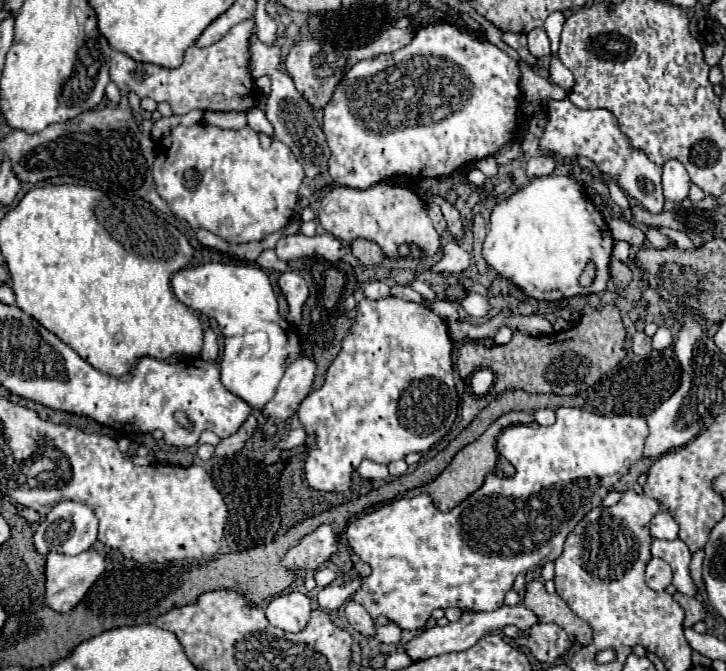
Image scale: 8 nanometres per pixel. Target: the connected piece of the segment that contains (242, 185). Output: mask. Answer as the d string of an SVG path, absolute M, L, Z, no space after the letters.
M180 124L172 130L172 138L168 136L160 140L156 146L156 162L152 174L160 196L168 202L176 218L186 220L194 230L206 228L230 244L264 240L266 236L284 228L294 214L298 188L304 180L304 170L286 144L272 140L270 148L262 148L258 134L250 126L234 132L208 124Z

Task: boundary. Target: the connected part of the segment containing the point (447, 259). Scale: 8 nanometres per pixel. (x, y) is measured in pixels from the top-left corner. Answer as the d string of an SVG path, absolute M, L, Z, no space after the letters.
M450 240L444 246L444 258L432 266L432 272L442 272L442 270L454 270L454 272L464 272L470 264L468 252L460 246L458 240Z

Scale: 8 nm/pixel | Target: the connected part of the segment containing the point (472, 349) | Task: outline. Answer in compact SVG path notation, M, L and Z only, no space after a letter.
M602 306L598 310L586 310L580 318L580 322L566 330L566 332L556 332L550 336L524 336L520 332L514 332L514 338L504 344L504 346L492 346L486 348L480 342L464 342L460 348L460 356L458 356L458 370L460 376L464 380L468 380L472 376L472 372L476 372L478 368L490 368L496 374L496 382L490 390L490 394L486 396L486 402L490 396L498 396L504 390L512 390L512 388L520 388L524 392L530 394L578 394L584 392L586 388L590 388L592 384L596 384L604 374L608 374L624 356L624 340L626 340L626 330L620 318L620 312L616 306Z

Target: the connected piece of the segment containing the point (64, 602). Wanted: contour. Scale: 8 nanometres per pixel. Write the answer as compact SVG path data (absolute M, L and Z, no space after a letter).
M86 550L76 556L50 552L46 558L46 594L44 604L54 612L70 612L88 592L88 588L106 572L106 560L96 550Z

